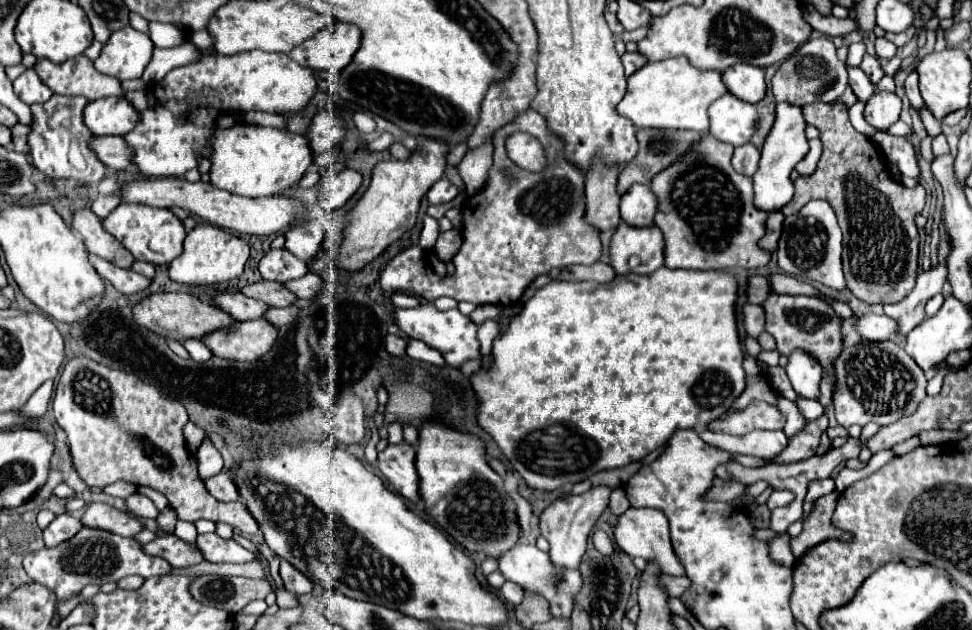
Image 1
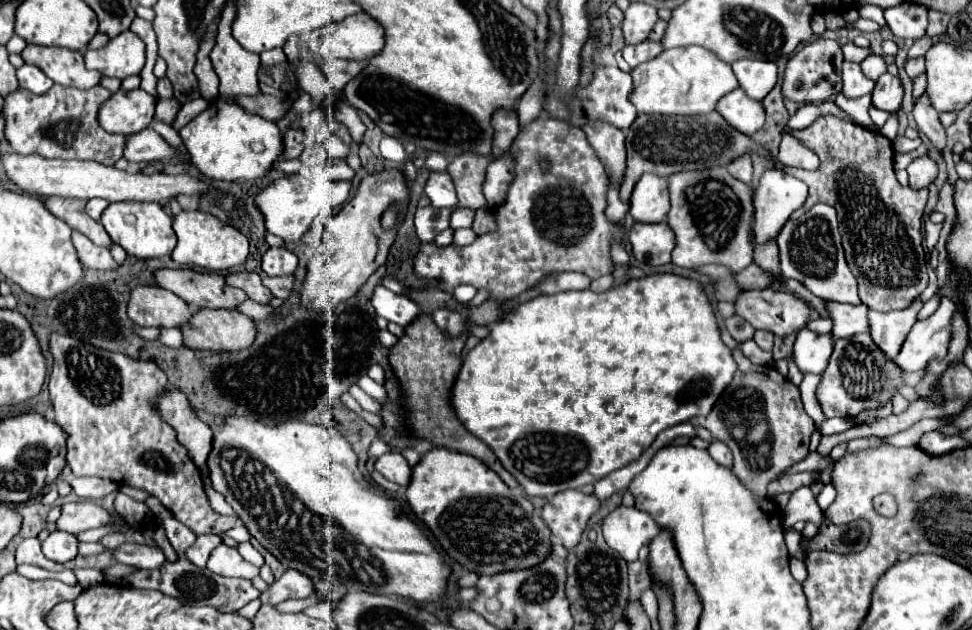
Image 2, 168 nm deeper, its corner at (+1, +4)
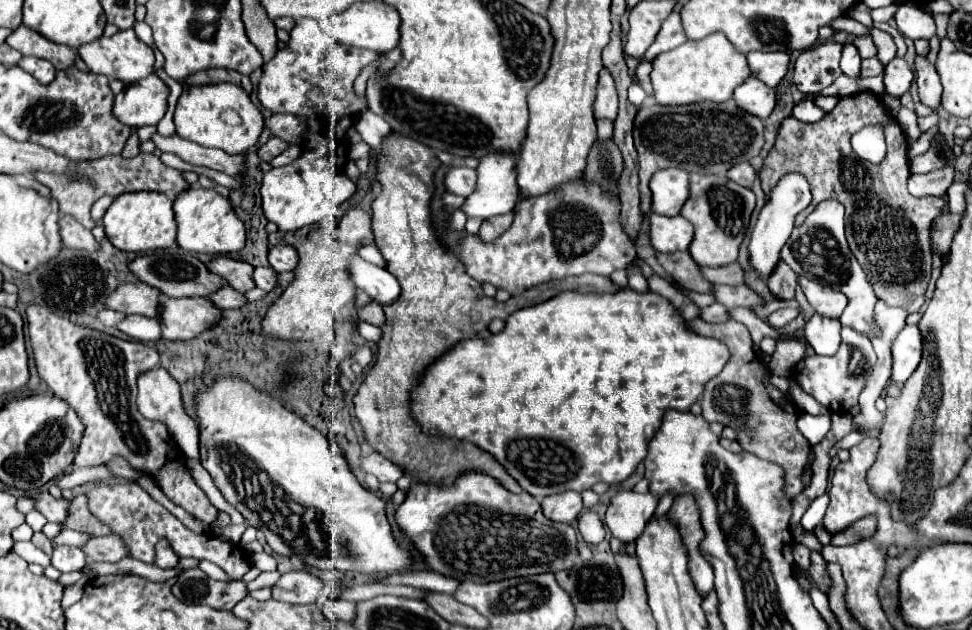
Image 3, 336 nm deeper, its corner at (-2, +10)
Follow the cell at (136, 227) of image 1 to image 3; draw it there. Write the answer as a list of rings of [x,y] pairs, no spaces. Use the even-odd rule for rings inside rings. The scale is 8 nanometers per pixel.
[[[131,192],[113,200],[103,216],[103,228],[109,242],[125,252],[147,252],[157,248],[169,248],[175,244],[175,220],[173,202],[161,192]]]

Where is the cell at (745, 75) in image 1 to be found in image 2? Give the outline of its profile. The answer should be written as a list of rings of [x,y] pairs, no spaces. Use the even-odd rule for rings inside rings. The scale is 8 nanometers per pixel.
[[[740,60],[732,64],[740,88],[756,100],[762,100],[778,80],[776,62],[768,60]]]

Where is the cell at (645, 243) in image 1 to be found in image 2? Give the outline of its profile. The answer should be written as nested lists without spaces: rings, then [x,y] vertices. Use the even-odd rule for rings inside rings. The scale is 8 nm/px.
[[[666,222],[660,224],[634,224],[628,232],[632,254],[638,262],[660,266],[670,262],[670,254],[676,246],[676,236]]]

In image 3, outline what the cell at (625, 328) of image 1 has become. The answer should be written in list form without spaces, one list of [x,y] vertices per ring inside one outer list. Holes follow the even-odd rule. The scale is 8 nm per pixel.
[[[623,288],[607,296],[583,296],[581,292],[561,292],[559,296],[555,296],[555,300],[545,300],[543,304],[535,304],[535,308],[521,308],[519,312],[513,312],[499,334],[493,334],[487,340],[471,338],[459,342],[445,356],[441,356],[441,360],[437,360],[431,368],[427,368],[427,374],[421,376],[419,386],[413,390],[415,392],[413,412],[415,412],[415,420],[419,420],[419,424],[423,424],[421,428],[427,430],[429,434],[433,432],[437,436],[469,440],[479,448],[487,450],[489,454],[493,454],[495,460],[499,460],[505,466],[505,470],[521,484],[521,488],[535,498],[559,494],[567,490],[583,492],[597,482],[619,484],[625,478],[629,478],[635,472],[637,464],[647,456],[647,446],[655,436],[655,432],[659,430],[665,412],[667,410],[687,412],[691,404],[695,404],[703,396],[705,384],[723,370],[729,356],[731,354],[721,340],[699,336],[693,330],[689,330],[681,312],[667,298],[651,290],[635,292]]]

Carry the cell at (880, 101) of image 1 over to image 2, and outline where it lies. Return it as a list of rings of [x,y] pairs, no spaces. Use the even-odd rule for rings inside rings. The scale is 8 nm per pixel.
[[[886,72],[876,82],[876,88],[872,92],[872,104],[884,112],[894,114],[902,104],[902,96],[904,96],[902,80]]]

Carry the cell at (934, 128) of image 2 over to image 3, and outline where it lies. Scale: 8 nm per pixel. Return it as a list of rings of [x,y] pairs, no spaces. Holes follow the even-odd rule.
[[[915,58],[915,72],[917,72],[917,92],[919,100],[929,106],[931,110],[939,108],[941,102],[941,82],[935,66],[931,66],[925,58]]]

